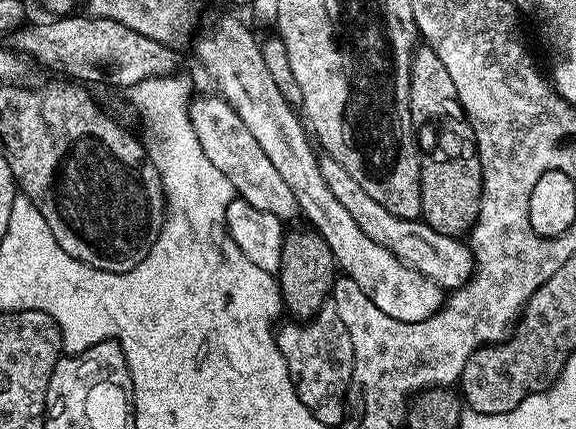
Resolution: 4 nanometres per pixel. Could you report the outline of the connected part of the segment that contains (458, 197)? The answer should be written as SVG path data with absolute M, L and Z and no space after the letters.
M467 119L448 120L436 148L432 148L420 162L420 214L438 234L464 238L471 233L478 218L484 183L482 166L476 153L476 139Z

